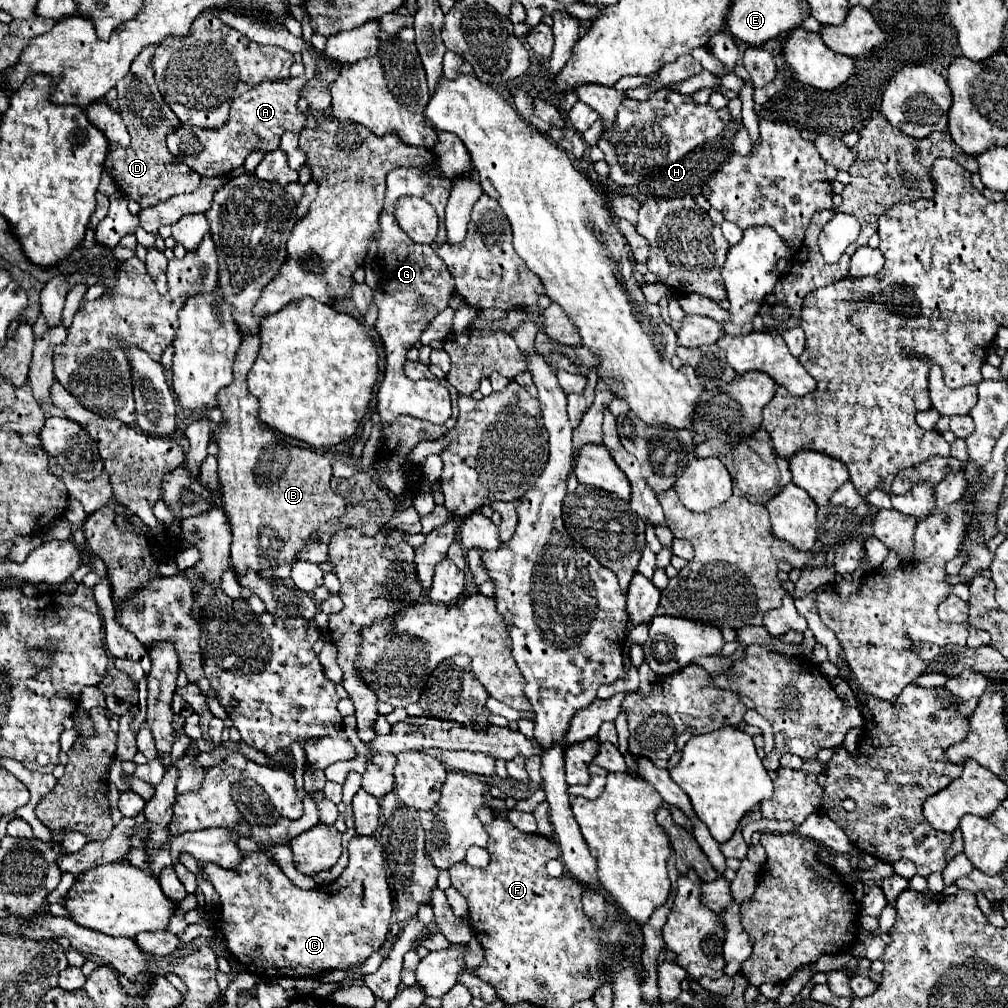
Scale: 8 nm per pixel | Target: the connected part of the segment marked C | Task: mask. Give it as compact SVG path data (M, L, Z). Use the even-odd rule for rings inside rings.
M353 836L349 840L349 864L335 880L335 892L327 888L301 890L263 852L243 856L239 868L217 868L217 892L221 896L220 930L226 947L241 966L257 976L317 976L325 970L343 970L365 962L387 940L393 898L387 884L383 848L375 836Z

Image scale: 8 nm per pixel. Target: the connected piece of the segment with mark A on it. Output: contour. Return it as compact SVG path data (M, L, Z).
M303 52L302 63L305 66L305 74L291 78L287 82L261 82L243 96L235 98L231 104L231 116L223 128L207 132L205 128L181 126L175 130L175 134L167 136L167 148L175 156L179 156L183 164L193 168L201 176L217 176L235 170L243 166L247 154L253 150L261 152L277 150L283 132L291 130L299 134L307 124L307 114L297 108L297 100L299 100L299 88L303 88L307 80L315 74L313 55Z

